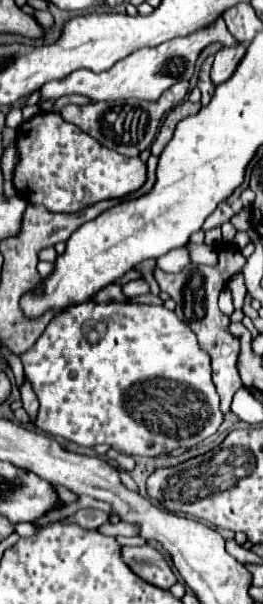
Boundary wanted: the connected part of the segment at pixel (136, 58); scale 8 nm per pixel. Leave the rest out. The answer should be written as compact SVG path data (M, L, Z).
M218 18L214 26L206 26L204 30L198 30L194 34L172 38L170 42L164 42L162 46L138 50L130 56L126 56L122 62L116 62L110 70L104 70L100 74L90 70L76 70L74 74L48 82L42 86L42 100L46 98L60 98L66 94L84 94L92 102L98 100L126 100L126 98L142 98L142 100L156 100L164 90L168 90L174 82L180 82L182 78L190 80L196 72L196 62L200 52L210 44L222 44L222 46L236 46L236 40L228 32L224 18Z

